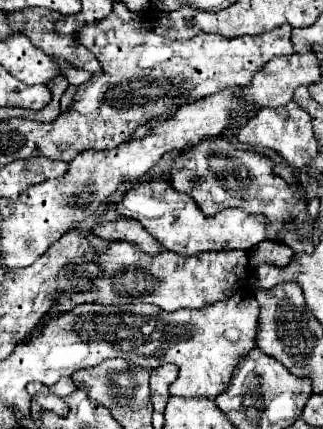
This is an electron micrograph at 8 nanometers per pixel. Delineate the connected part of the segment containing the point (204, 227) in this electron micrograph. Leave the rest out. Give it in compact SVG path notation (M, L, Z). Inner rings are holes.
M158 179L152 183L142 183L136 189L130 189L124 199L116 205L120 215L132 217L144 225L148 233L152 233L166 249L194 255L200 251L218 251L224 245L230 249L252 249L260 241L264 241L264 217L248 215L236 209L224 209L216 217L206 217L188 195L176 193L166 181Z

